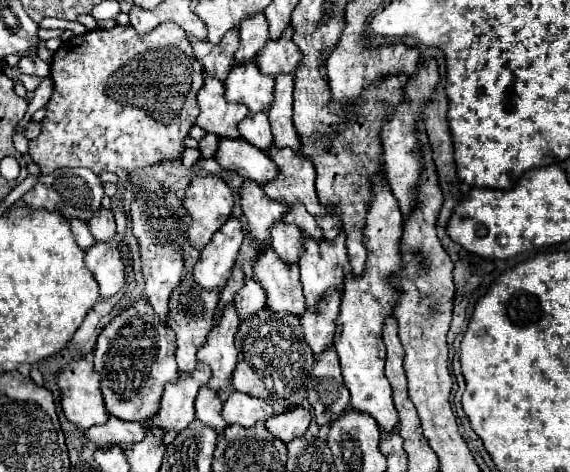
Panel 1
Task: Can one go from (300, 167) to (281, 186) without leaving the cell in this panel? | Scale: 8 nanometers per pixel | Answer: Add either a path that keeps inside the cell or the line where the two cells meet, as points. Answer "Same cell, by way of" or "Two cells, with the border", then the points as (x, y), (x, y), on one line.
Same cell, by way of (296, 179)

